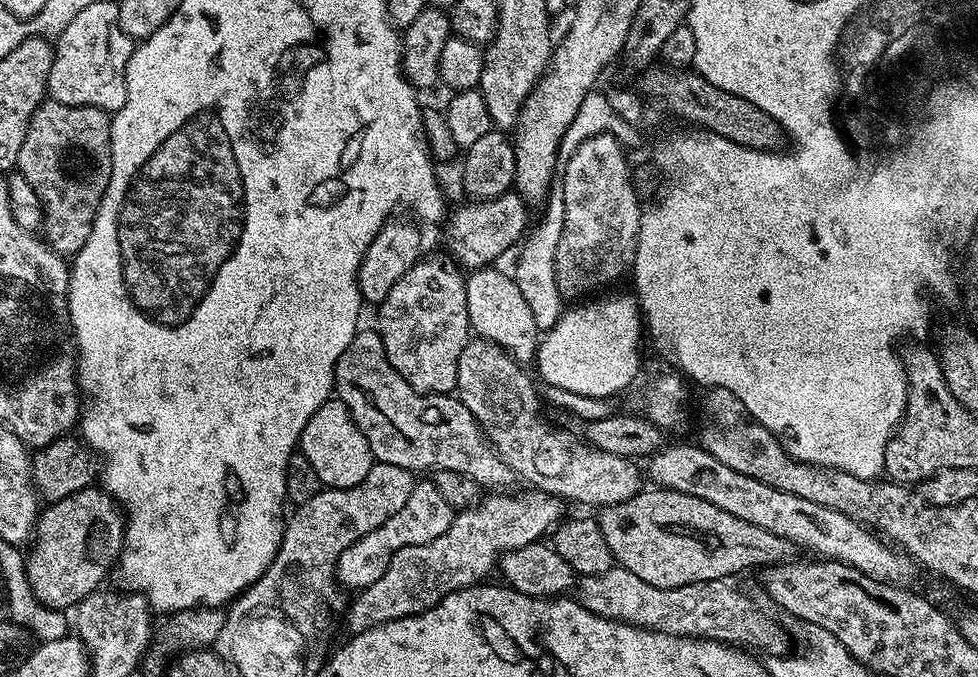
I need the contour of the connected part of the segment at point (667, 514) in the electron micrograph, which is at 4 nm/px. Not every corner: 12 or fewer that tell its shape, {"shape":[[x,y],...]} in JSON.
{"shape":[[659,486],[597,515],[613,561],[659,589],[800,549]]}

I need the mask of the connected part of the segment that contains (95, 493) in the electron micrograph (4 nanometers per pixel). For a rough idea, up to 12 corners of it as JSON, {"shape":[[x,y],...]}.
{"shape":[[100,486],[36,518],[28,578],[72,610],[120,559],[125,523]]}

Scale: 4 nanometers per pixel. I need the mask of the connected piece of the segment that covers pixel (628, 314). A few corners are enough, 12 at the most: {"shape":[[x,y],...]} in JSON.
{"shape":[[640,303],[561,311],[534,368],[552,388],[612,398],[640,372]]}

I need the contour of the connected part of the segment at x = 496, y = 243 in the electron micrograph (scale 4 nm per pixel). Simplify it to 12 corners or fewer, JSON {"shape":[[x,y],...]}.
{"shape":[[519,192],[472,200],[447,221],[461,269],[495,265],[530,228]]}

